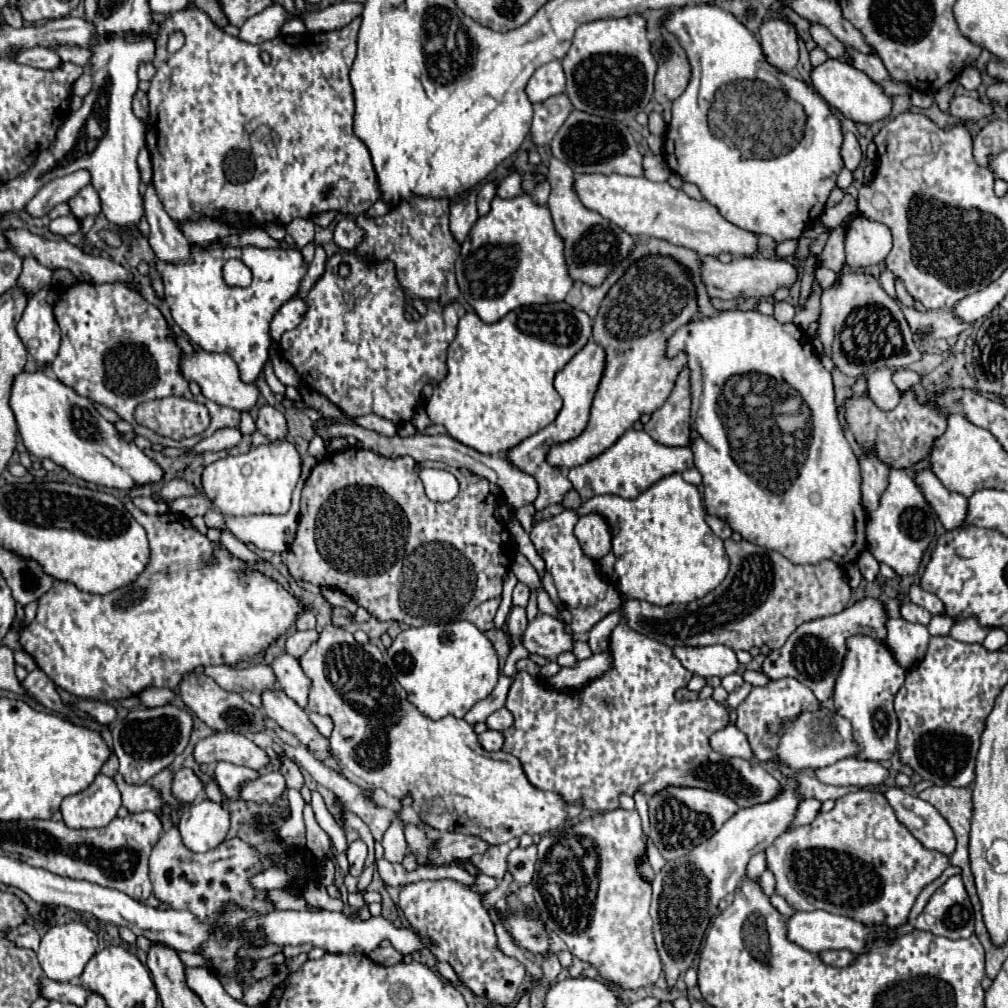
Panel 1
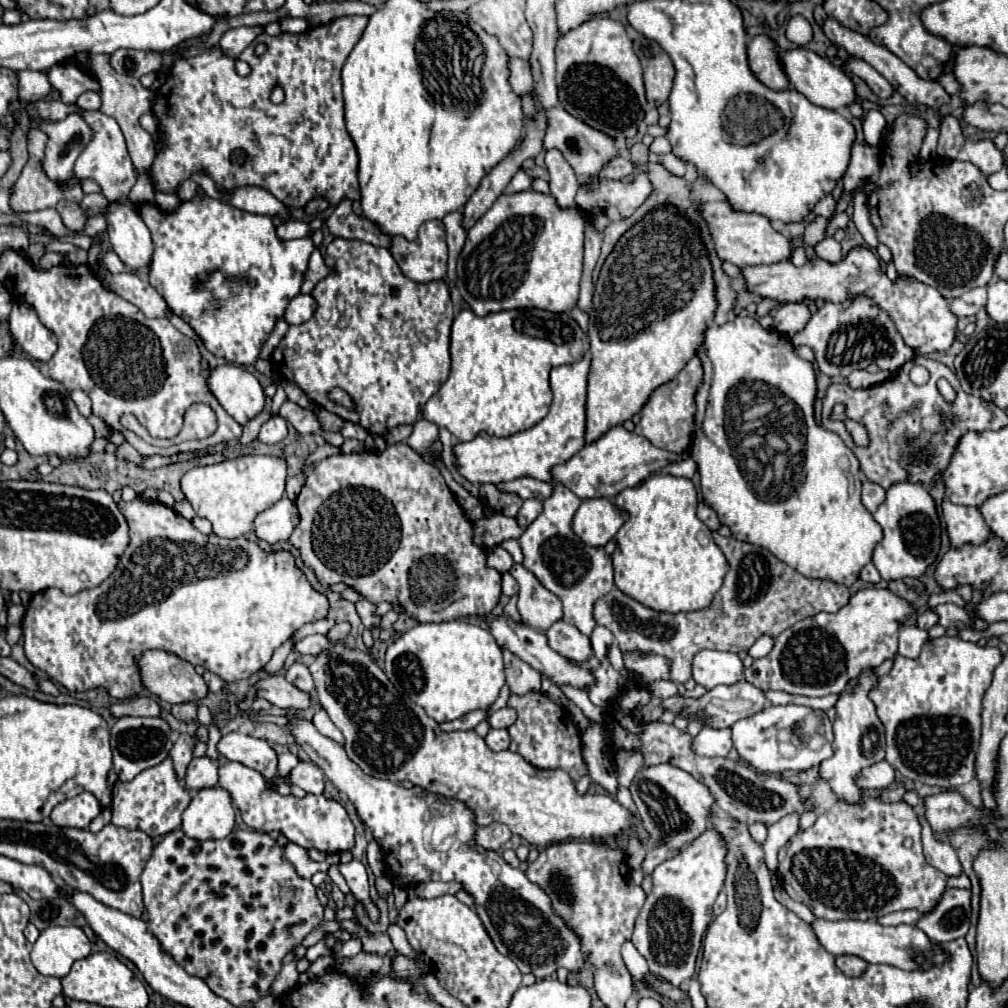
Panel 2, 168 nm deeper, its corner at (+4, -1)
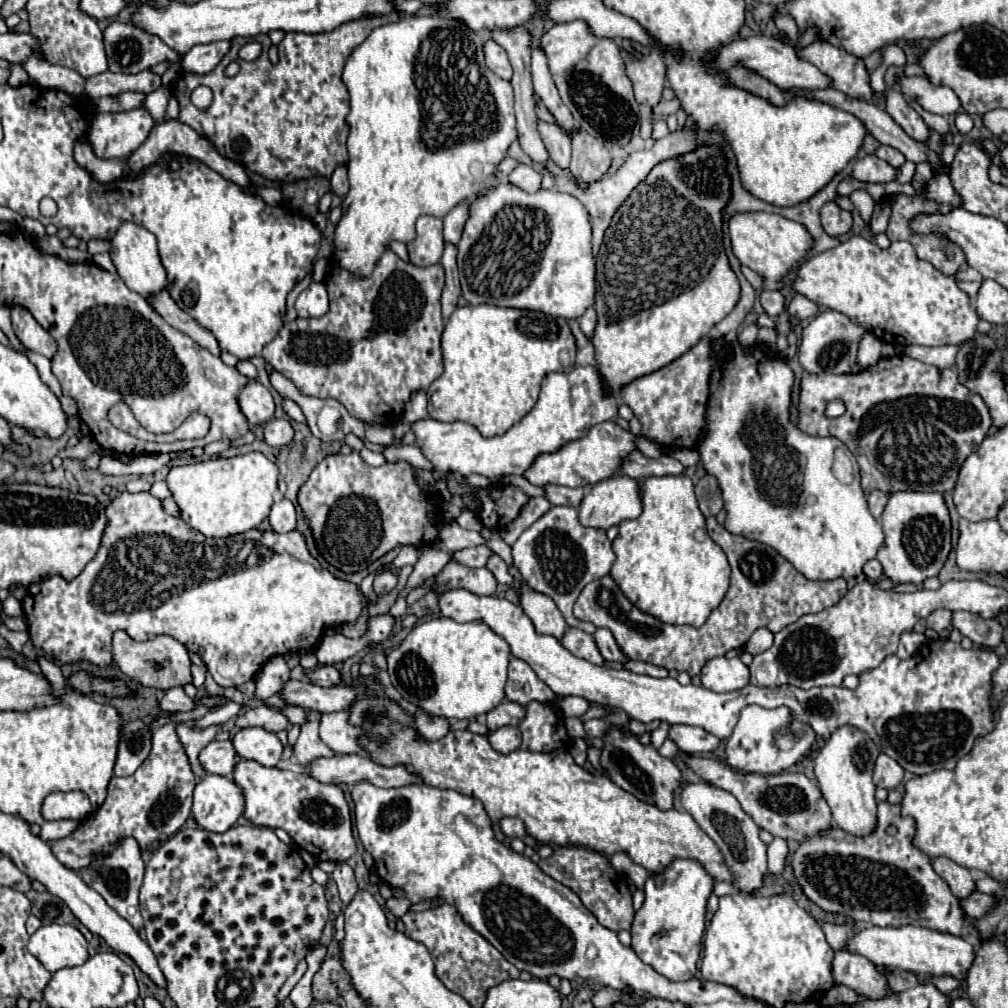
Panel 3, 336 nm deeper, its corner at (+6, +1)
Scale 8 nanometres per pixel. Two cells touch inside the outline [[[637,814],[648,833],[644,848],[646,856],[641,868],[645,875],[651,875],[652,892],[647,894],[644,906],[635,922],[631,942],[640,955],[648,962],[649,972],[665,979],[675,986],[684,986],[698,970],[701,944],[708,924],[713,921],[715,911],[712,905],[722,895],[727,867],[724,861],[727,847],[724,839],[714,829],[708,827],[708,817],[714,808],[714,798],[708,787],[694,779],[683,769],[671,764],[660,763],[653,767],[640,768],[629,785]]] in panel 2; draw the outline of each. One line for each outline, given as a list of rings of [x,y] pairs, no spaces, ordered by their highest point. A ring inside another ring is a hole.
[[[664,763],[640,768],[629,785],[629,791],[649,836],[644,844],[646,856],[641,864],[645,875],[651,875],[657,865],[675,857],[684,846],[707,831],[714,798],[704,783],[683,769]]]
[[[708,827],[675,857],[657,865],[651,874],[652,892],[638,913],[631,942],[648,962],[649,972],[672,985],[684,986],[696,975],[703,936],[715,915],[712,905],[718,893],[723,893],[726,852],[724,839]]]

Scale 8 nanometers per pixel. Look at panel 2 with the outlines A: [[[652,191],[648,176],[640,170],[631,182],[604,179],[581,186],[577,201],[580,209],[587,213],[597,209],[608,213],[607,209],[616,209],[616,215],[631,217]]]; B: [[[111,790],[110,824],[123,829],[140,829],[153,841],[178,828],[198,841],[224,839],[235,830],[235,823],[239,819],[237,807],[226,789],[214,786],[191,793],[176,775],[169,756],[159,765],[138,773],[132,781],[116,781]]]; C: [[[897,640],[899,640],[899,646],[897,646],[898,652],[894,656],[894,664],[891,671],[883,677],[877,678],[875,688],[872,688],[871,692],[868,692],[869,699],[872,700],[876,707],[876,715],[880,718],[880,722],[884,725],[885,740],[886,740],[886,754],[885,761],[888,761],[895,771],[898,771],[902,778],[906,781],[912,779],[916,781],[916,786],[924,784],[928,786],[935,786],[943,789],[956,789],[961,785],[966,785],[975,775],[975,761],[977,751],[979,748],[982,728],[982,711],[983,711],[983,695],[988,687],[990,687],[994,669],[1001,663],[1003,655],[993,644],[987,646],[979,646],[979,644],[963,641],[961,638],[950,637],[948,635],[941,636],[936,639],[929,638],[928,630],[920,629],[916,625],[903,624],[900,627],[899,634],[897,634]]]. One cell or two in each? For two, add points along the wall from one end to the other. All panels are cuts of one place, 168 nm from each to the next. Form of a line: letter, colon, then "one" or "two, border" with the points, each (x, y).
A: one
B: two, border (192, 793), (189, 803), (181, 815), (181, 827)
C: two, border (929, 638), (920, 649), (916, 658), (897, 654)

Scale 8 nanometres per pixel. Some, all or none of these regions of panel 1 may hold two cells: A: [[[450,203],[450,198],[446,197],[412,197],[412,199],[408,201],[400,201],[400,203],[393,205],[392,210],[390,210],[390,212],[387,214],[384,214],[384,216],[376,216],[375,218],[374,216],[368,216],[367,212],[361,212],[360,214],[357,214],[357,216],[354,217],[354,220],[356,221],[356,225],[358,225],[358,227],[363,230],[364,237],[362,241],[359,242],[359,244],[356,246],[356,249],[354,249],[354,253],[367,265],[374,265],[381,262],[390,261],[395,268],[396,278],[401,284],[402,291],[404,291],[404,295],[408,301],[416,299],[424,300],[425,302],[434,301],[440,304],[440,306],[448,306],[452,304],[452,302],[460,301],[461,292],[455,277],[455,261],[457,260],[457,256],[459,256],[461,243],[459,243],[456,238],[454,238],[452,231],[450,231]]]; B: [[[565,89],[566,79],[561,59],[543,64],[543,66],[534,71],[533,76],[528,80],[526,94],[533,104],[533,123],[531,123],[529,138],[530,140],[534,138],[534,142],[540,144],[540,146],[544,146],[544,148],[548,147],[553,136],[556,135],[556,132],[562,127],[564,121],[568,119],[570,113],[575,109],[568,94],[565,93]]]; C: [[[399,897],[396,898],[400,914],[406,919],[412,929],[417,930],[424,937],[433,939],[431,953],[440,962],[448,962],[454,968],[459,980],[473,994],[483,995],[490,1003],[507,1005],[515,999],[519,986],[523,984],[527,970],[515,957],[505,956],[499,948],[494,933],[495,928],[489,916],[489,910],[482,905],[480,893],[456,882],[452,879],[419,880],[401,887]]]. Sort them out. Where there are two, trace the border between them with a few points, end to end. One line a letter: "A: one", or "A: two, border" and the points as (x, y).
A: one
B: two, border (564, 93), (552, 95), (533, 105)
C: one

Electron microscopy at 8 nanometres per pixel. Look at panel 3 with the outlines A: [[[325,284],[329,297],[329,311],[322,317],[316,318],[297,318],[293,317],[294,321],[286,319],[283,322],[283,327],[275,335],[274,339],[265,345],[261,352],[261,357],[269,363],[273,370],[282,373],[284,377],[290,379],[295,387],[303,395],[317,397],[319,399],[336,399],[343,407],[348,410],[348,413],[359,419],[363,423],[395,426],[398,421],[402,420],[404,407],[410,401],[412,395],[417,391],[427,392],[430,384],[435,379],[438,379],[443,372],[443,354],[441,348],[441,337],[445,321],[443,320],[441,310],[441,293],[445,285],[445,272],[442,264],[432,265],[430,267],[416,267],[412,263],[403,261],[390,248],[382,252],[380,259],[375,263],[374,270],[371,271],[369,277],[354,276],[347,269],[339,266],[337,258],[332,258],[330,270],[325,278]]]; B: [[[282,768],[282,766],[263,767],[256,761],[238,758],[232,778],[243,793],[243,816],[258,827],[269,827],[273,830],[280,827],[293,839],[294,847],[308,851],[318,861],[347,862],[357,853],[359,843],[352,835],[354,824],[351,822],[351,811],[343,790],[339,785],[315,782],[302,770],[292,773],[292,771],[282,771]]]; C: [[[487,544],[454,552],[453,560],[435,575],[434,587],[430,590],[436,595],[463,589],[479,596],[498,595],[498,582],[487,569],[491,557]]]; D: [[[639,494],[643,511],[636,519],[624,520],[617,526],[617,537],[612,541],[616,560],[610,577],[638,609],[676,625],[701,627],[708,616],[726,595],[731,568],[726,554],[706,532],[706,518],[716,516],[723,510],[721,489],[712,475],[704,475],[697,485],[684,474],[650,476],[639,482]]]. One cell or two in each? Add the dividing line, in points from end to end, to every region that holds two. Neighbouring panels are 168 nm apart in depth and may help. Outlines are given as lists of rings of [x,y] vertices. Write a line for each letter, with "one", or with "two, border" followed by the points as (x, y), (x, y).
A: one
B: one
C: two, border (452, 560), (457, 560), (473, 567), (486, 566)
D: two, border (695, 485), (694, 496), (697, 507), (705, 518)

